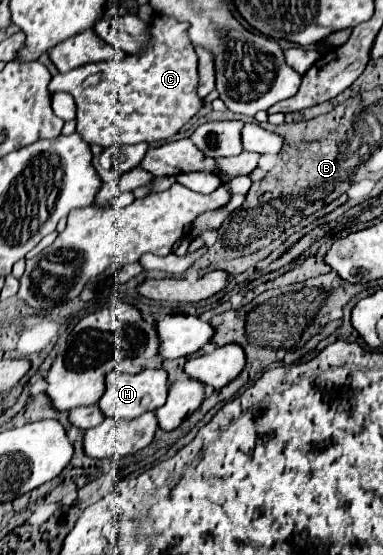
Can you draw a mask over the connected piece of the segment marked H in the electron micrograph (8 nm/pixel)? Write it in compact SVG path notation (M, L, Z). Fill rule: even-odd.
M143 370L139 374L123 374L123 372L111 372L107 376L107 388L105 394L99 398L97 406L105 416L111 418L137 418L143 412L153 412L161 404L165 404L167 396L167 374L163 370Z

